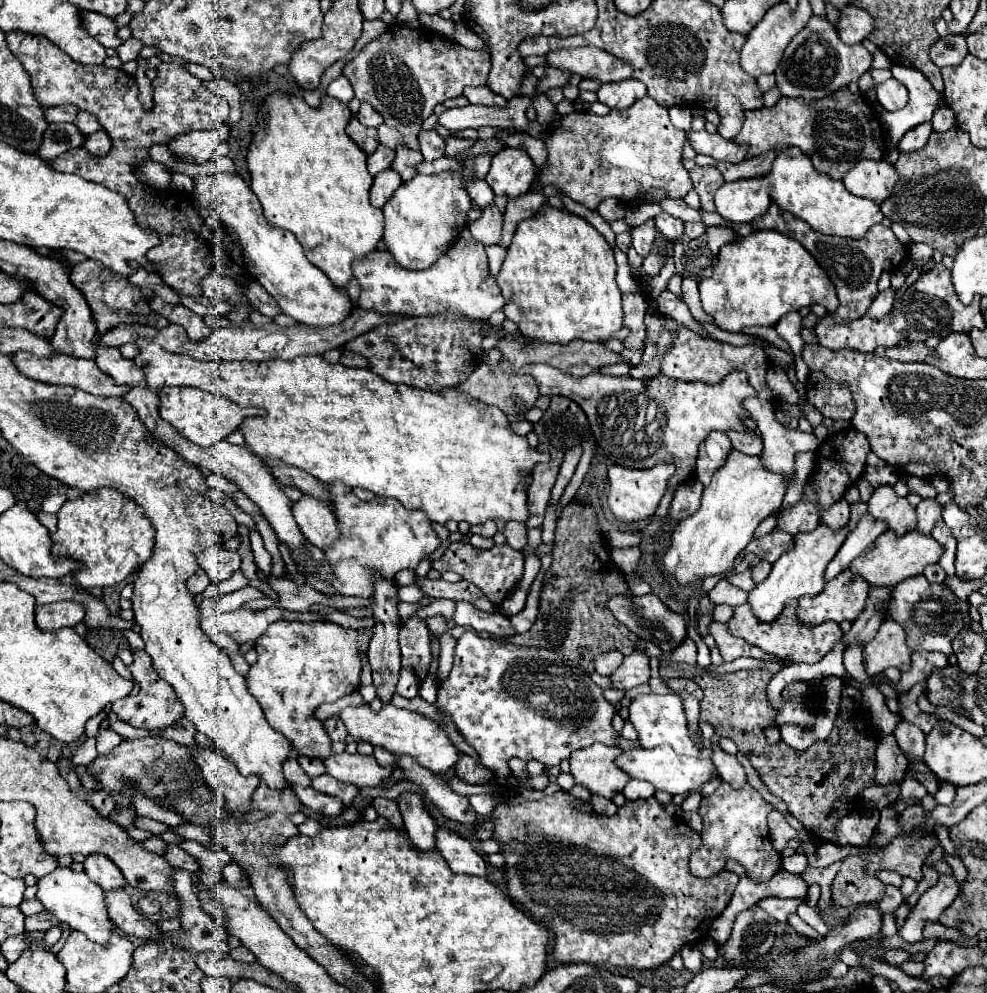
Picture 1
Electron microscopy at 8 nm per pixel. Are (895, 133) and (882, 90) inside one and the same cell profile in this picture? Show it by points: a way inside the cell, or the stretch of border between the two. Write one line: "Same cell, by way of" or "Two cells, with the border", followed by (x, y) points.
Two cells, with the border (886, 112), (905, 108), (908, 101), (907, 87), (892, 76)

